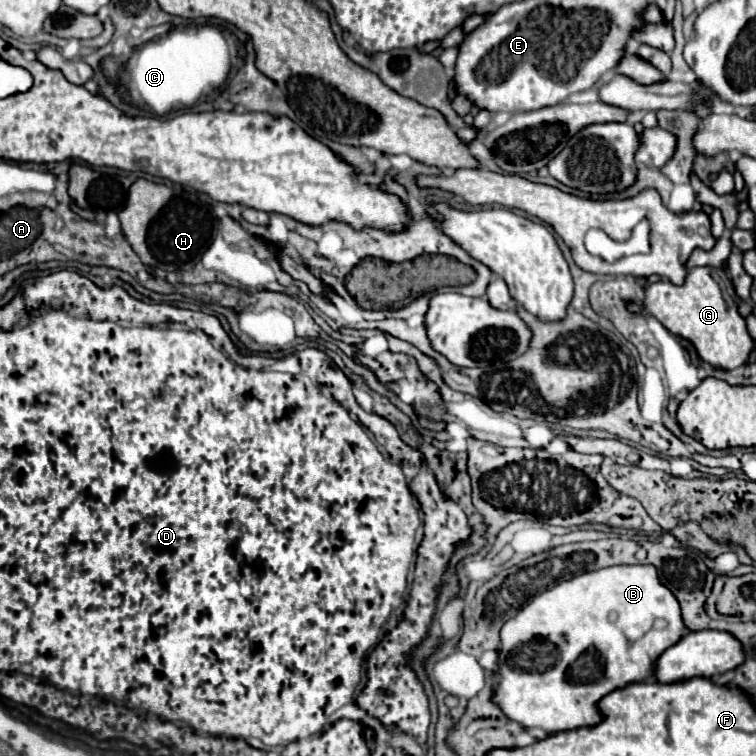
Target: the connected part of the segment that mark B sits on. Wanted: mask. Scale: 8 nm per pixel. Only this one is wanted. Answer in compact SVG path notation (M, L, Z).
M614 565L614 567L604 567L598 571L590 571L590 573L582 573L578 577L572 577L568 581L558 583L556 587L548 589L546 593L538 595L530 605L526 605L516 617L512 617L512 621L504 623L502 631L500 631L500 639L502 639L502 649L500 649L500 683L496 687L494 693L494 703L500 705L500 709L506 713L508 719L524 725L526 729L530 727L540 727L546 733L562 733L562 731L570 731L570 729L580 729L580 727L594 727L602 721L602 713L600 713L600 699L606 697L608 693L622 689L630 683L642 683L650 677L654 677L654 667L658 657L672 645L676 645L686 633L686 625L682 619L682 611L680 611L680 603L674 597L674 593L662 585L660 577L658 577L658 569L654 565Z

